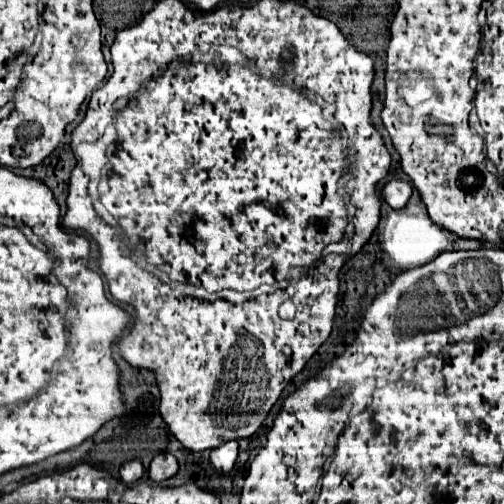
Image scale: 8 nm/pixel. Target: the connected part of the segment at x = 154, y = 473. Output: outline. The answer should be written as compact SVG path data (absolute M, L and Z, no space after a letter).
M158 454L148 468L148 478L152 482L162 482L166 478L172 478L178 472L178 462L172 454Z

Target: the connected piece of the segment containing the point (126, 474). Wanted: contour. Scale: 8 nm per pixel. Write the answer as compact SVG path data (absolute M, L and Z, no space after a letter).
M128 460L120 468L120 478L124 484L134 484L144 476L144 466L140 460Z

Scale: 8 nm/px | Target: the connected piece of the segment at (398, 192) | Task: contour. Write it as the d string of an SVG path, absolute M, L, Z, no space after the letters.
M390 180L382 188L382 198L392 206L392 208L404 208L408 198L412 194L412 184L404 180Z

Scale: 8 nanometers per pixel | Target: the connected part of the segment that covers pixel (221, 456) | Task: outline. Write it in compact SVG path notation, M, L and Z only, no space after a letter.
M232 440L232 442L226 442L210 452L210 464L214 466L214 470L226 474L234 468L236 456L238 456L238 442Z

